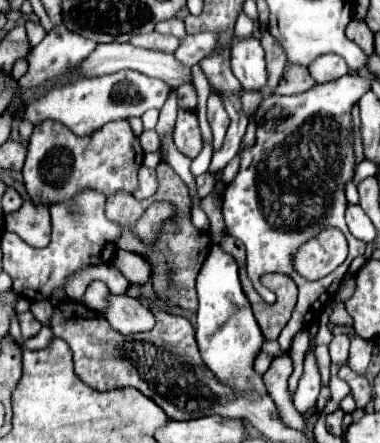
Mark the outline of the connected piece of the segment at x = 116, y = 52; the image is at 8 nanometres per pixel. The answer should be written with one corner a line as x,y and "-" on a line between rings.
107,43
107,45
99,45
87,57
87,61
83,65
79,65
77,75
83,75
83,77
99,77
99,75
109,75
109,73
121,71
121,69
133,69
133,71
139,71
143,75
161,79
161,81
165,81
173,89
177,89
183,83
191,83
191,71
189,69
183,69
183,65
179,65
173,55
159,53
159,51
153,51
153,49
133,47
131,43

